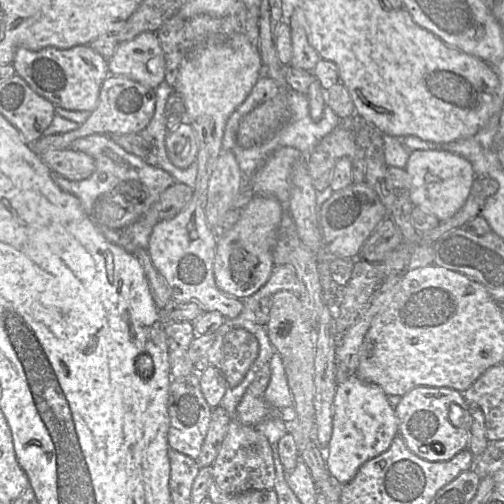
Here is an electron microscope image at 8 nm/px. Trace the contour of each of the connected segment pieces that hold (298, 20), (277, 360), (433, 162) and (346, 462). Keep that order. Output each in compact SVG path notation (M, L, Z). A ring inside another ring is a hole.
M300 7L295 8L293 11L289 19L289 27L292 44L290 65L307 72L312 72L321 58L308 41L306 21Z
M278 353L272 355L269 364L270 379L263 397L268 404L278 410L291 408L293 399L286 381L283 362Z
M443 150L410 151L405 167L410 177L409 197L415 207L436 216L440 222L452 218L467 201L476 173L472 164L462 156Z
M357 375L338 383L333 401L333 429L326 448L322 447L322 456L331 475L341 484L350 482L359 468L368 460L382 454L398 436L398 418L382 389L359 379Z

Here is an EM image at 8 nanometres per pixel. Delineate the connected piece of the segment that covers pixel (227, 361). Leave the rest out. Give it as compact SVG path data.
M235 328L223 339L221 370L227 387L238 386L257 359L257 338L243 328Z

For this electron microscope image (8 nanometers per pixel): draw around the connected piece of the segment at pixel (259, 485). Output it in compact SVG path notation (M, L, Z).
M231 419L219 453L211 466L211 474L218 488L227 495L239 495L252 490L273 490L276 471L269 441L255 426Z

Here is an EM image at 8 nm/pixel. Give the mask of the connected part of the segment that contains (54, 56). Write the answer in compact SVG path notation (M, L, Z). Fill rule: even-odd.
M78 45L64 50L46 47L39 51L19 47L12 66L16 74L38 95L54 106L72 111L92 112L97 106L102 83L111 75L107 60L89 45Z

